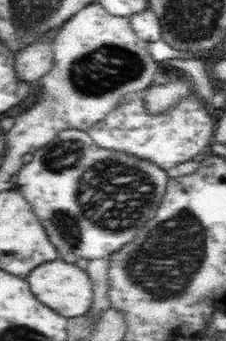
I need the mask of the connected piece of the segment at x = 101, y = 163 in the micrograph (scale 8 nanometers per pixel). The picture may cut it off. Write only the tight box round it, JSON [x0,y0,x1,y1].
[18,131,169,264]

